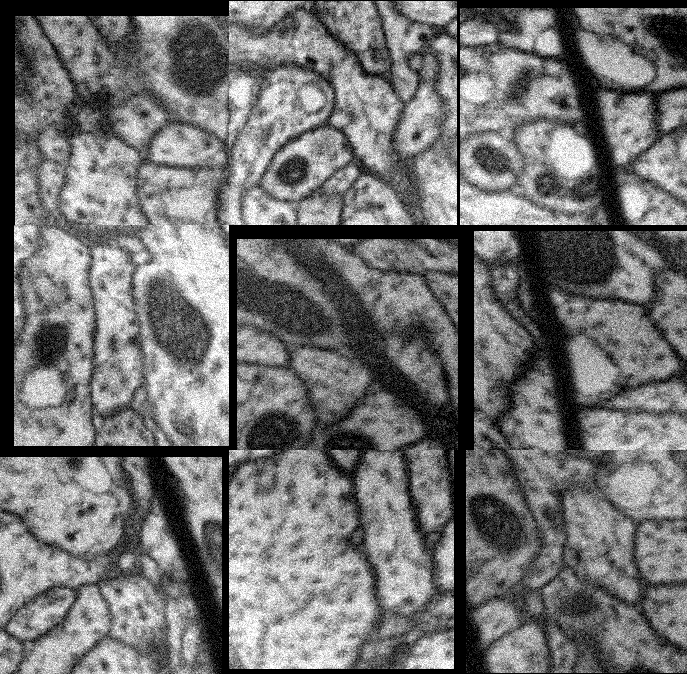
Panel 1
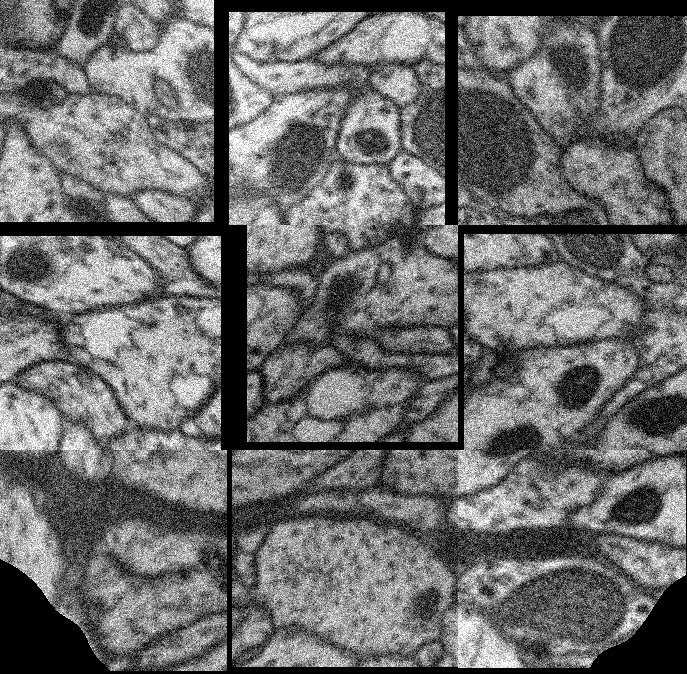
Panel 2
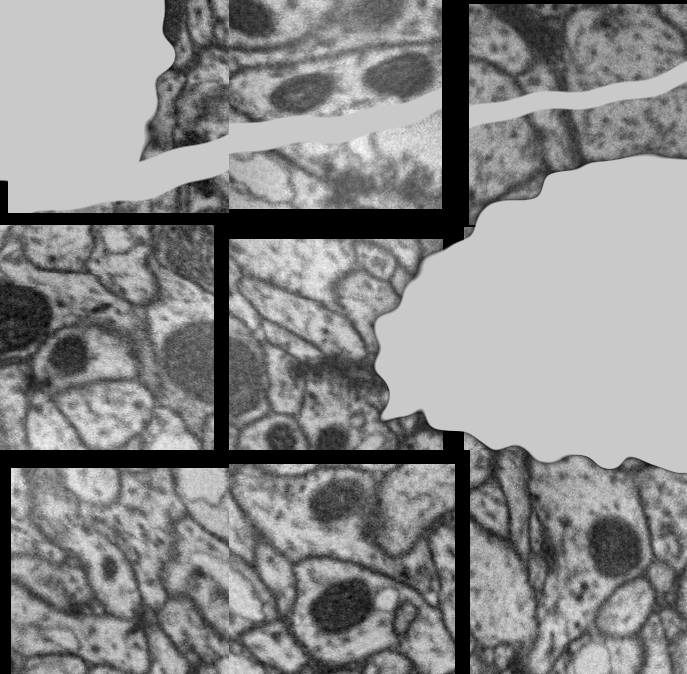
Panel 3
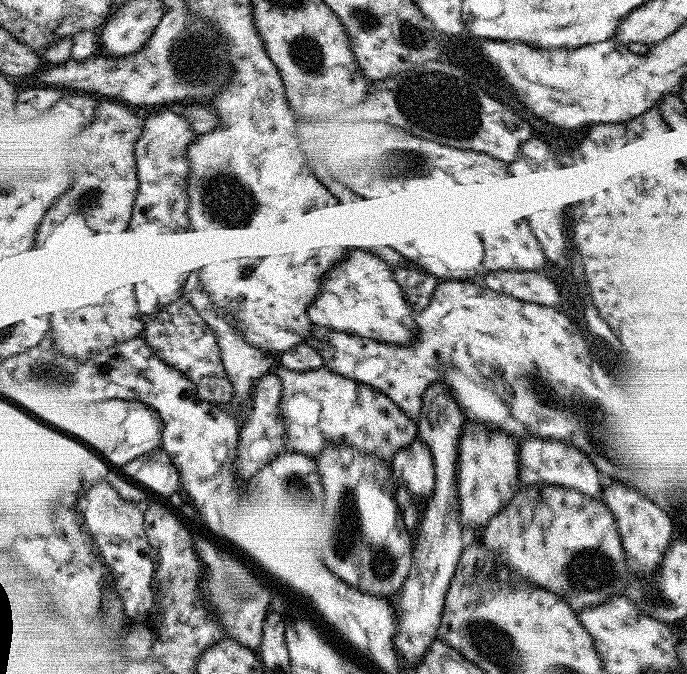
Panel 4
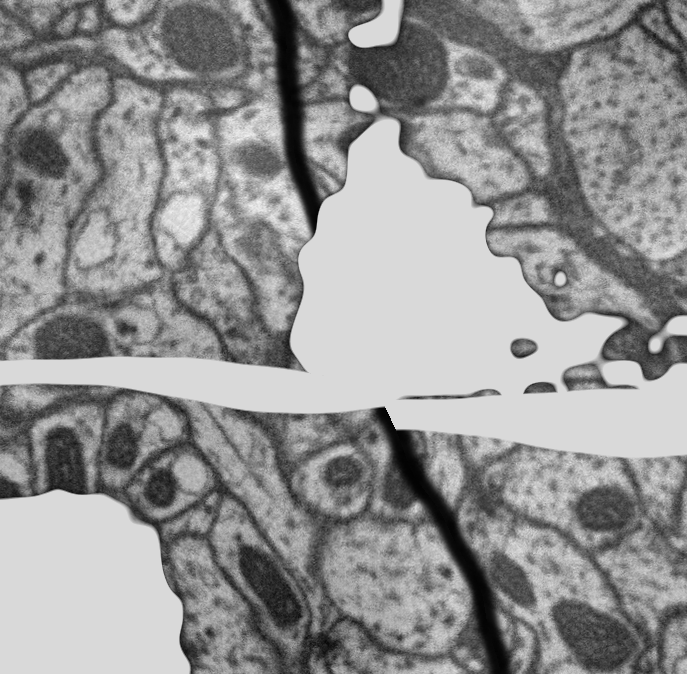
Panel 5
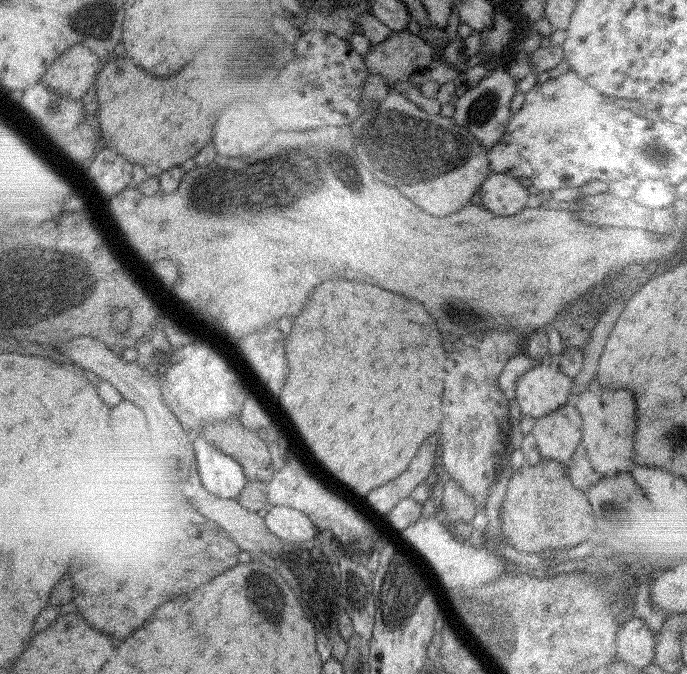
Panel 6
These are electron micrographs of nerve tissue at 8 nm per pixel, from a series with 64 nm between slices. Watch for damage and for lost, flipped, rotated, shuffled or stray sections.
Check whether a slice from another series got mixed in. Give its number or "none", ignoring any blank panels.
6

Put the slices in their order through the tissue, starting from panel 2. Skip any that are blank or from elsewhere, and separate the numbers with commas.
2, 3, 5, 4, 1

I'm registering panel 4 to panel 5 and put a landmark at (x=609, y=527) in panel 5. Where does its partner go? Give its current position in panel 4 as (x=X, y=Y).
(x=603, y=591)

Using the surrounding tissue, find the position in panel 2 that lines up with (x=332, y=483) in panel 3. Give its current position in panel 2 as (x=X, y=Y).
(x=316, y=157)

